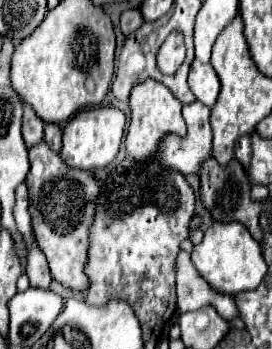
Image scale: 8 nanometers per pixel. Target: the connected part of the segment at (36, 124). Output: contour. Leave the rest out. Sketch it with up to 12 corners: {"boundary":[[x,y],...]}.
{"boundary":[[23,106],[23,138],[31,148],[43,140],[43,120]]}

